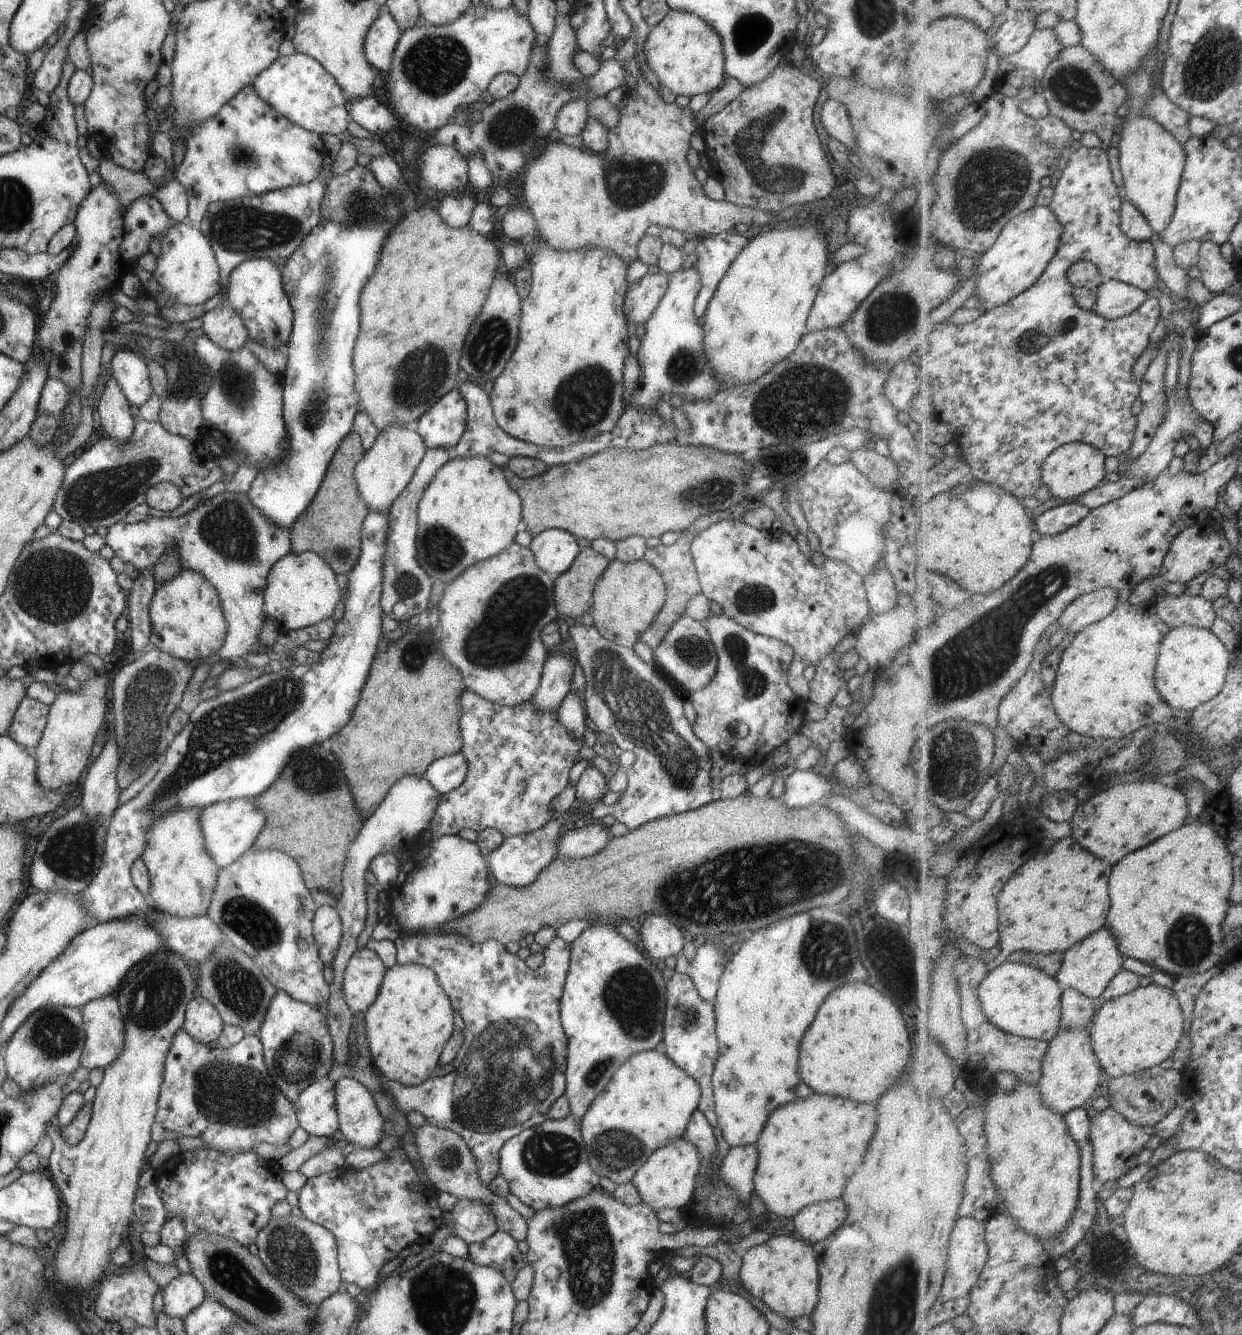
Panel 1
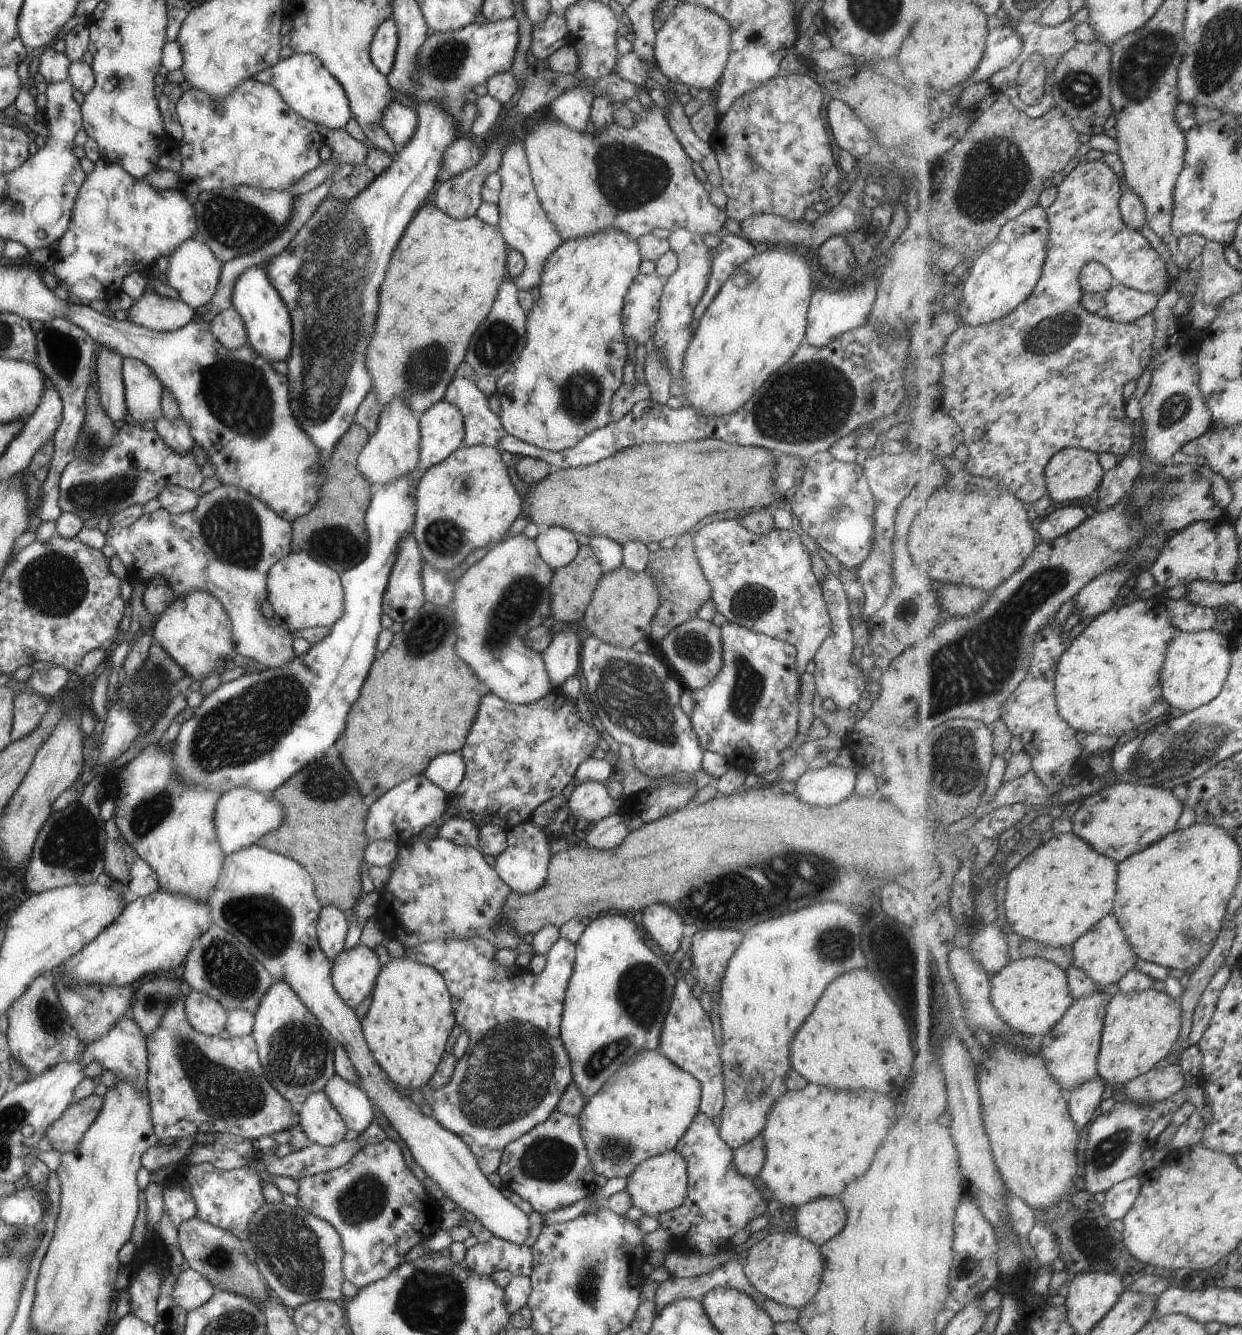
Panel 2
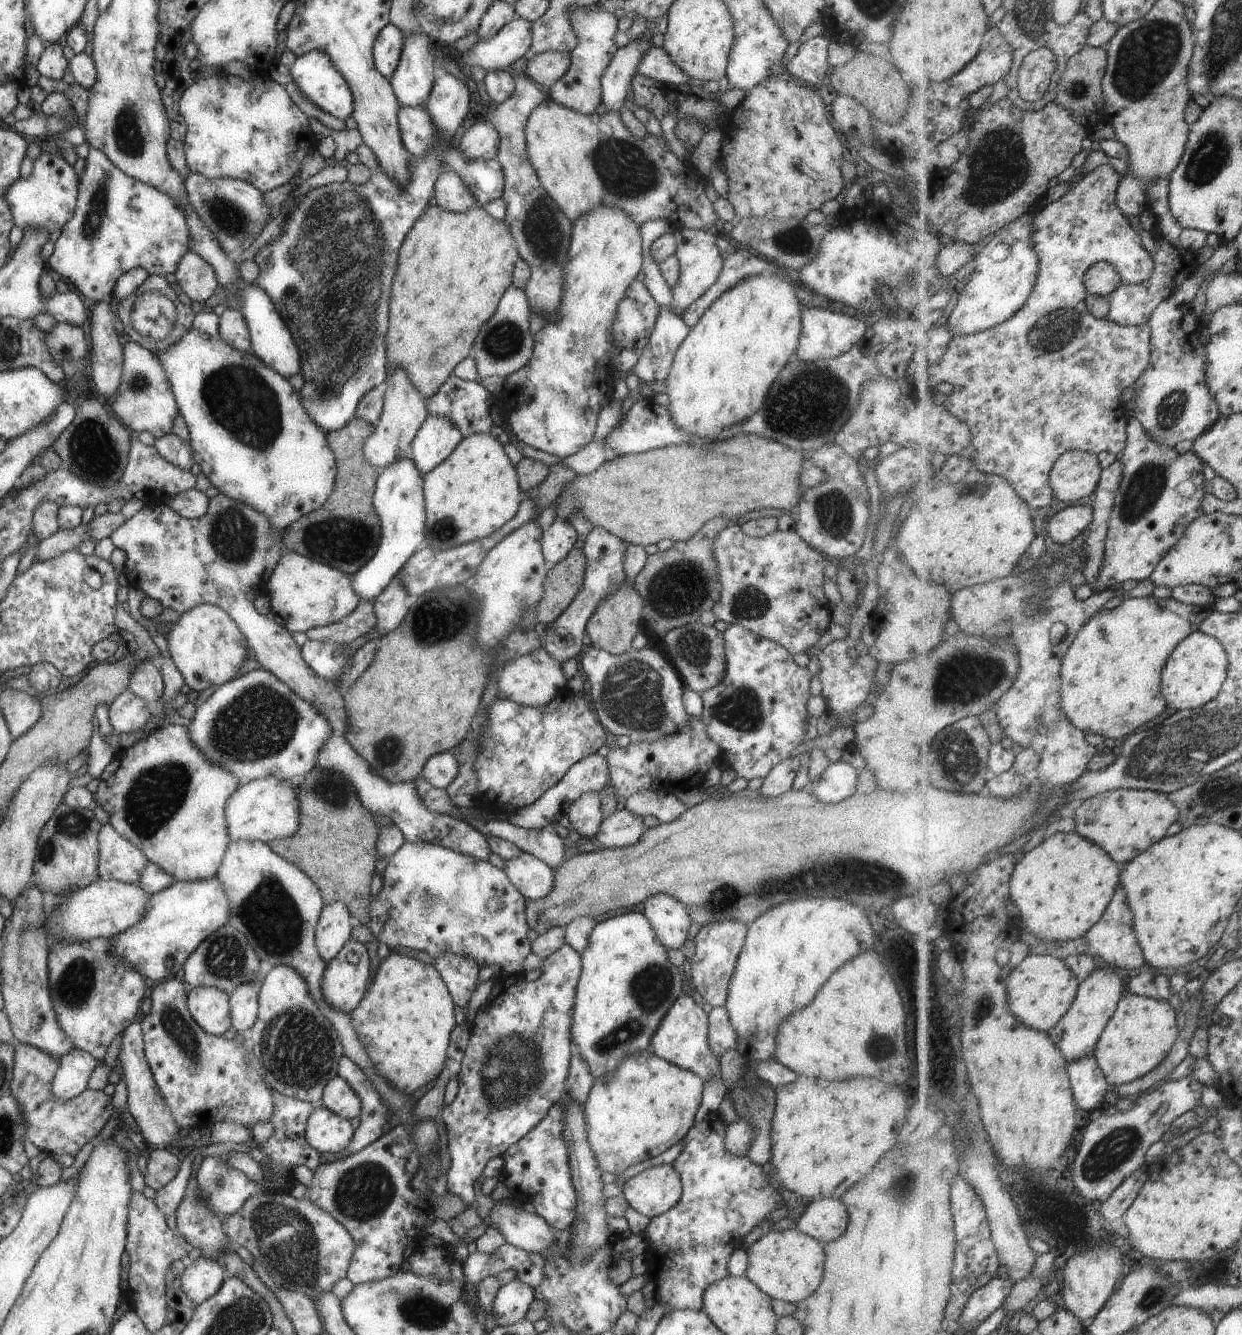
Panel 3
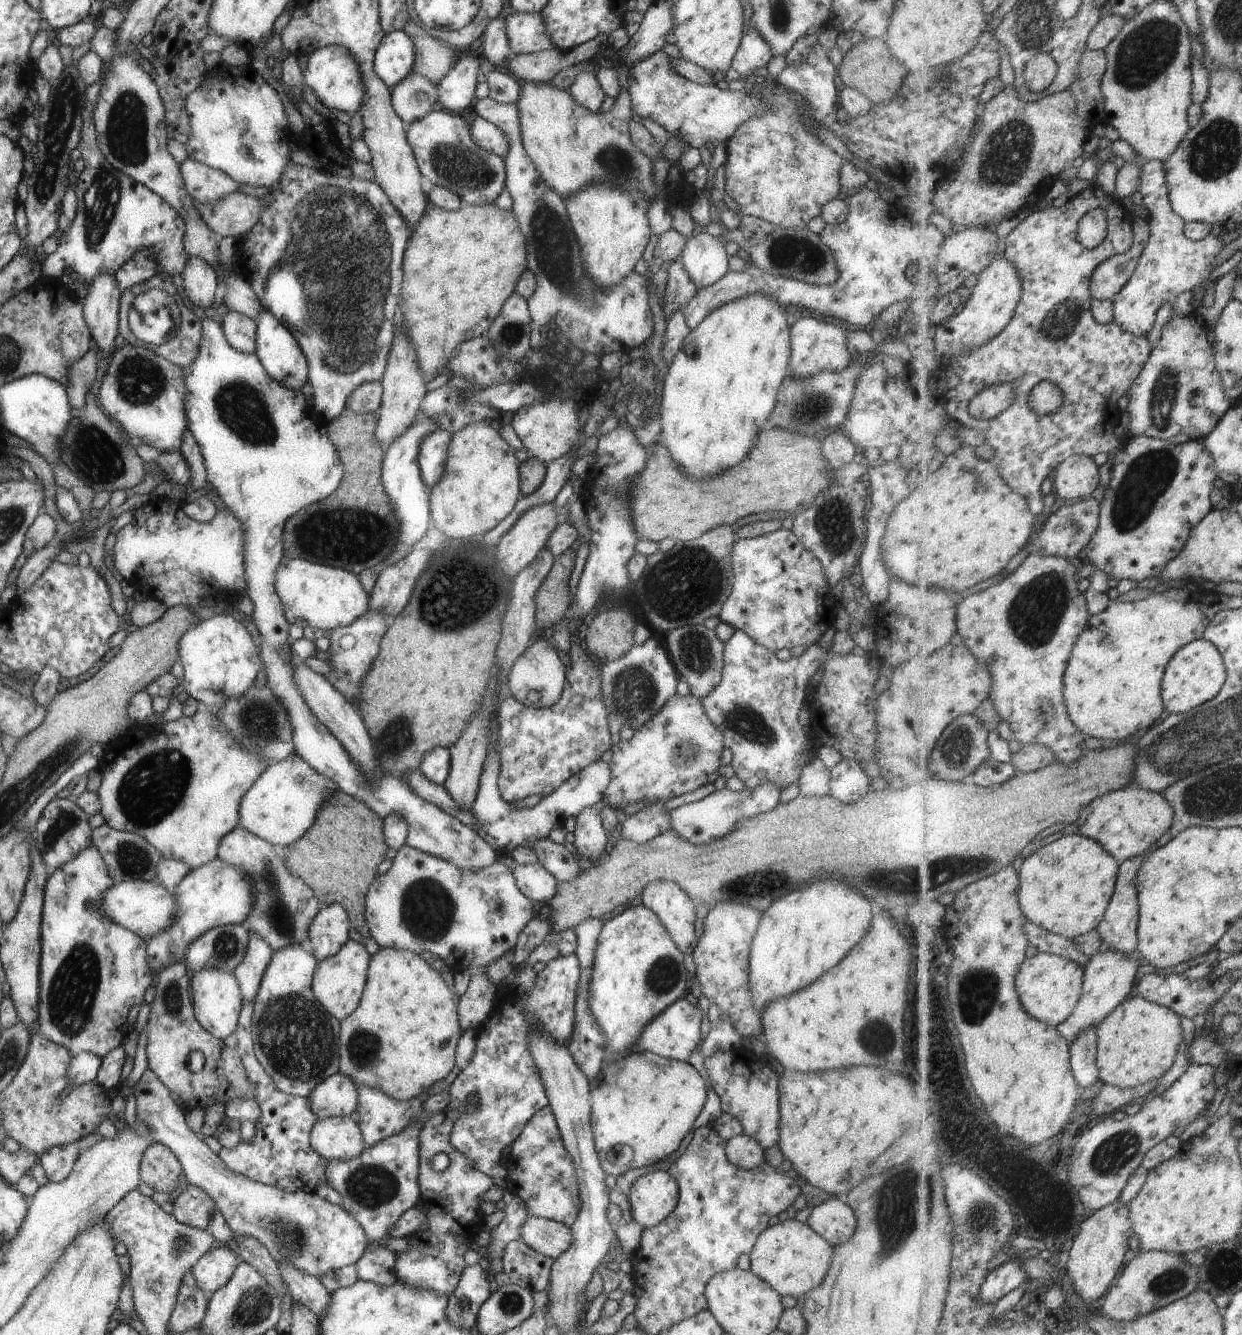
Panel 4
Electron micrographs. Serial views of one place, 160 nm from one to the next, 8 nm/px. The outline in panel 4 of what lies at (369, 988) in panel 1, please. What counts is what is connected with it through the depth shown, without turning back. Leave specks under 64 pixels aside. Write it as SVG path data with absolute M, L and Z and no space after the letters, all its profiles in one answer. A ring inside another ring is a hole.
M347 939L341 948L331 956L318 961L312 976L312 993L322 1007L338 1021L355 1010L366 979L366 970L369 964L369 954L359 942Z

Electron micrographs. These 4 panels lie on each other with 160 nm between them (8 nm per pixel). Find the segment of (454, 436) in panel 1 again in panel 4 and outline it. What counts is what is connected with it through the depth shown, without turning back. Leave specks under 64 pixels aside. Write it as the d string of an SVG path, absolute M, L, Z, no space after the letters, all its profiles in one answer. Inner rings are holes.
M442 429L427 435L419 445L417 462L421 480L427 486L427 492L439 480L444 471L450 434Z

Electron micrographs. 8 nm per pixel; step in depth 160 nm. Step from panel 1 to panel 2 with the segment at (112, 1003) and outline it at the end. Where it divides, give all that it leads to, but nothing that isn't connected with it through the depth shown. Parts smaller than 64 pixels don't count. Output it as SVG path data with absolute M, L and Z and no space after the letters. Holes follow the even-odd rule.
M128 1016L121 1017L101 1038L85 1045L79 1062L84 1067L91 1061L98 1062L102 1069L112 1072L118 1081L131 1083L137 1091L145 1090L146 1094L146 1078L148 1075L146 1040L133 1019Z

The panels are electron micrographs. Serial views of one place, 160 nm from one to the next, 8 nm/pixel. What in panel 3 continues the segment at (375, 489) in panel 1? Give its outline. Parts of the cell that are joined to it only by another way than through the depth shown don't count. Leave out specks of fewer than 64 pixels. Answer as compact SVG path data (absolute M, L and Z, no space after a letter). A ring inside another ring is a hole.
M397 367L387 373L385 384L386 389L384 390L379 418L373 424L373 432L362 446L363 456L369 461L369 464L381 470L386 464L397 460L399 457L410 458L410 442L428 415L425 400L421 398L418 390L410 383L405 369Z

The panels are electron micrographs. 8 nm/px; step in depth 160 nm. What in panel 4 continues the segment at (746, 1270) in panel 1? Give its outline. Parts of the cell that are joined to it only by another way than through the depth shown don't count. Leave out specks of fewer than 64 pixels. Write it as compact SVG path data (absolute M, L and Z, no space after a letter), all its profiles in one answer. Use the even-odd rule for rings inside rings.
M794 1218L786 1219L769 1225L757 1235L748 1254L749 1271L768 1284L780 1297L798 1297L815 1288L823 1280L833 1254L832 1248L824 1238L813 1232L807 1223Z

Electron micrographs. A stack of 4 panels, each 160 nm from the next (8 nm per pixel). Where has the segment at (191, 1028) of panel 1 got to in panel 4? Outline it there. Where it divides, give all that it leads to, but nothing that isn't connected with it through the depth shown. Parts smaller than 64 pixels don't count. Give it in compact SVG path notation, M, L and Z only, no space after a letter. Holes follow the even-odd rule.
M203 967L190 974L192 1011L197 1022L216 1039L223 1040L235 1030L242 996L233 973Z

